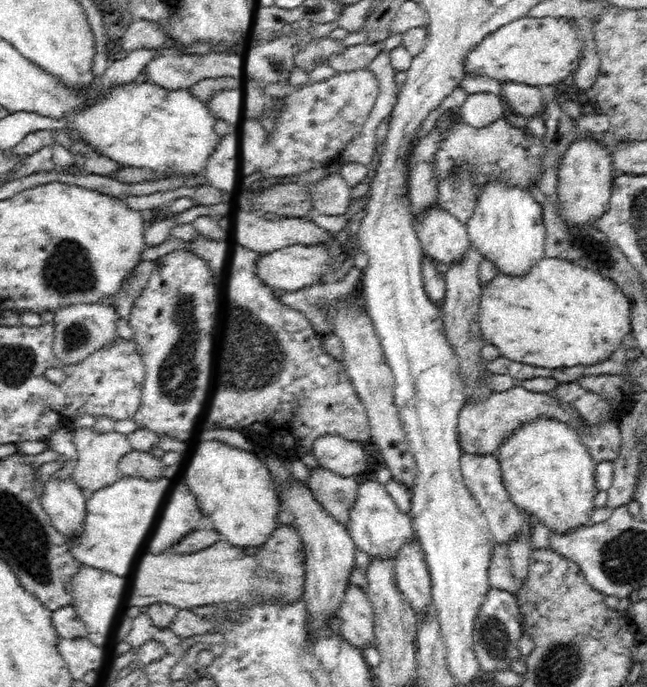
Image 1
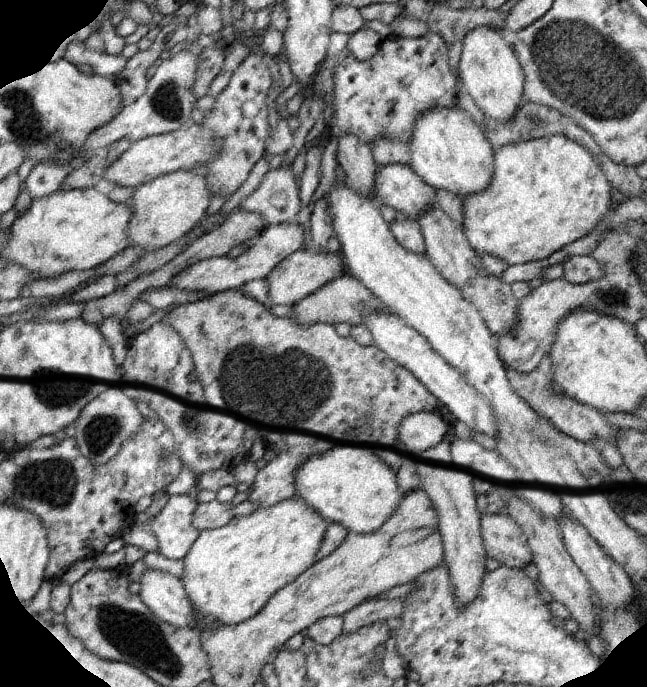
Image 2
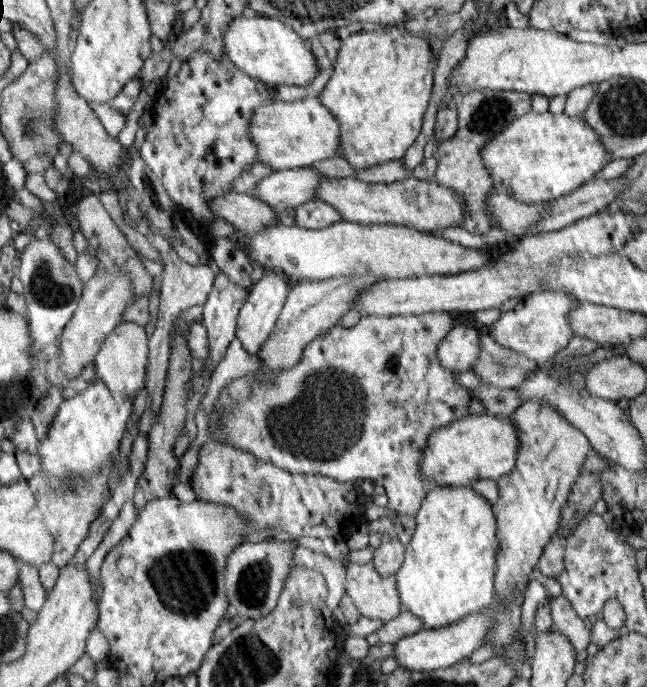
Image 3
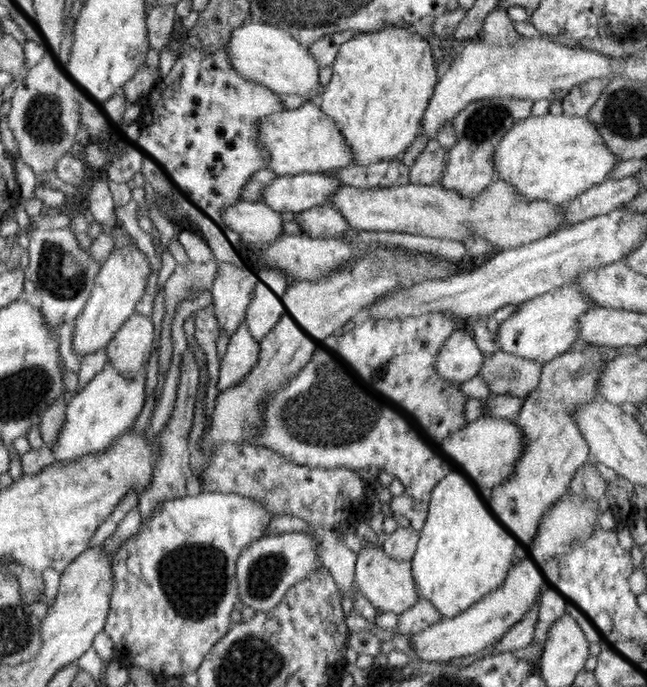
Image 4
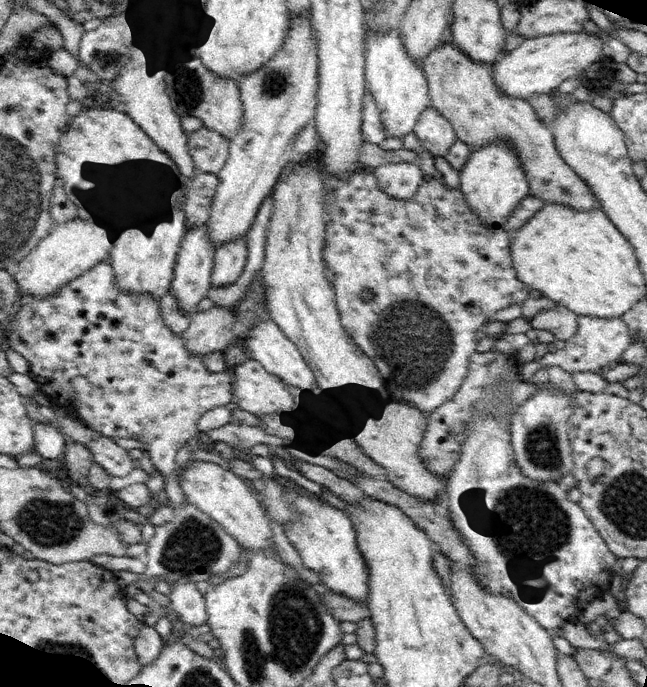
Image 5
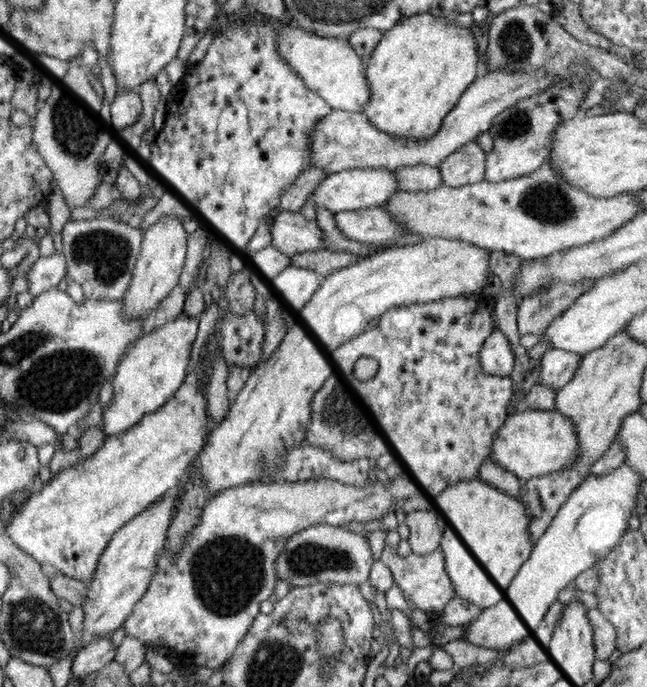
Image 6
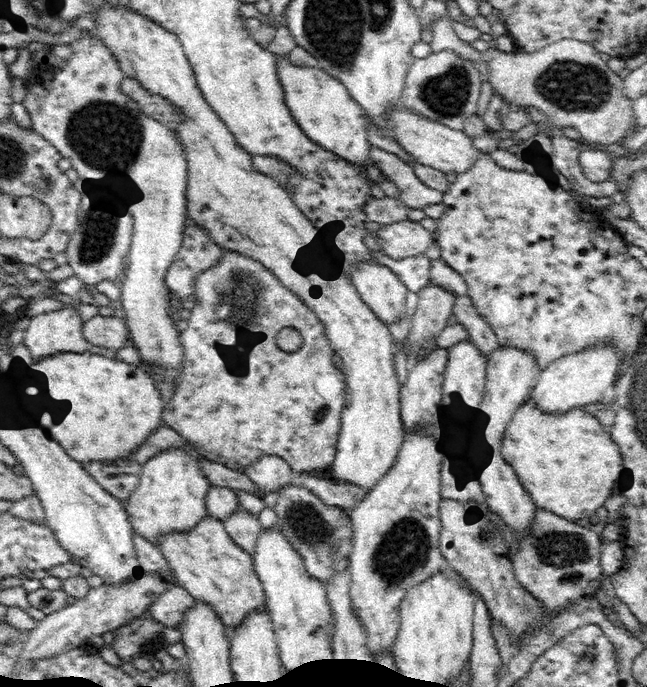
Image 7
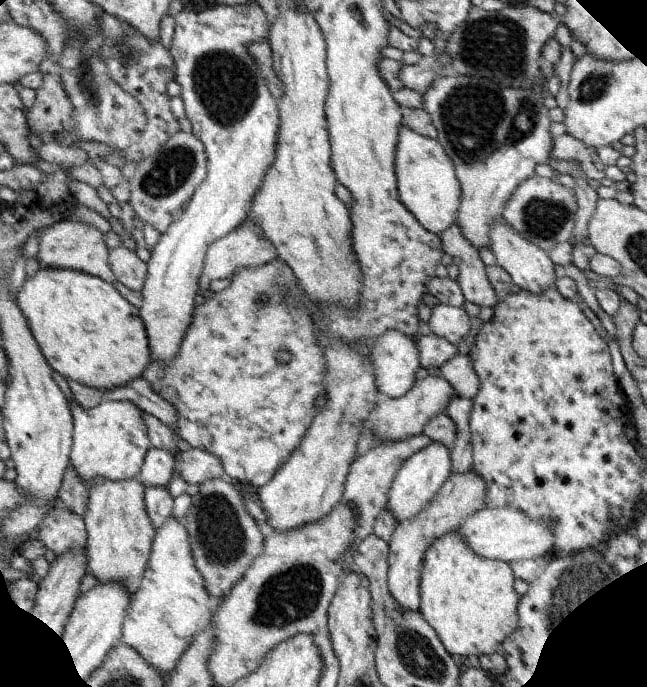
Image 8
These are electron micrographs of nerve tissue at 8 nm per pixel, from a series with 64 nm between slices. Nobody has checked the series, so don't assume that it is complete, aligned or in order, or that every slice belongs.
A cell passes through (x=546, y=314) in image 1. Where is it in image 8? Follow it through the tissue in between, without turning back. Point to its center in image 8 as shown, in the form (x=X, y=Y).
(x=469, y=605)

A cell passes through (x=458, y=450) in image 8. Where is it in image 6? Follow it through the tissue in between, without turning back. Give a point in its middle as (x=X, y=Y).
(x=298, y=195)

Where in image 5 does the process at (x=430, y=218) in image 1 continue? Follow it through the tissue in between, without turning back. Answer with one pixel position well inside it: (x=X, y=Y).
(x=193, y=277)

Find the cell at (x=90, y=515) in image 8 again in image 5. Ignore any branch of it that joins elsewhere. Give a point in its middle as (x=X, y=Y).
(x=463, y=89)

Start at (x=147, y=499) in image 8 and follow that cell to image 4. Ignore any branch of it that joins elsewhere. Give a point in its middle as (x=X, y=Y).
(x=508, y=374)

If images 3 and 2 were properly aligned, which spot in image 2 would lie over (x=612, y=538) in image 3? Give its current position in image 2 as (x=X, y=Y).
(x=384, y=658)

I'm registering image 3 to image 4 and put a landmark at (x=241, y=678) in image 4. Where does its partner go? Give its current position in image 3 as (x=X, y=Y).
(x=237, y=681)

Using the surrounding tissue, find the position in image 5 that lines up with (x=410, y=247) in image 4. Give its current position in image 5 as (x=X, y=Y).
(x=276, y=199)

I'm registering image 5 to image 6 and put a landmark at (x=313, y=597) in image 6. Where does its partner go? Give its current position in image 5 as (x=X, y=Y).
(x=581, y=446)

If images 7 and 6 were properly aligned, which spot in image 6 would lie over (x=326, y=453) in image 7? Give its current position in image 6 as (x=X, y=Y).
(x=471, y=303)

